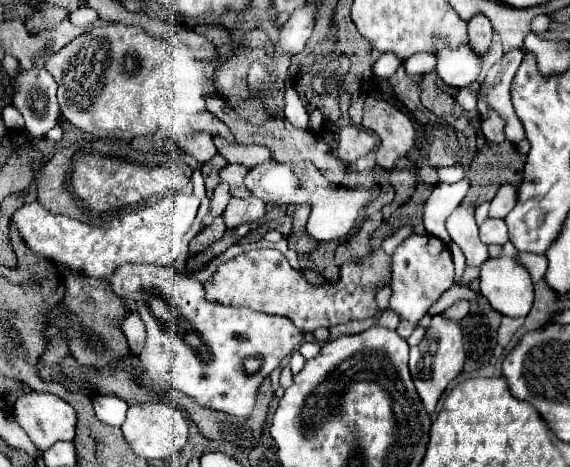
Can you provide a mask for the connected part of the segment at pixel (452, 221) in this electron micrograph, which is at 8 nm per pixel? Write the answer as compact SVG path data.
M460 205L446 221L446 229L452 241L462 249L468 265L482 265L488 259L486 245L478 237L478 225L474 221L474 207Z

